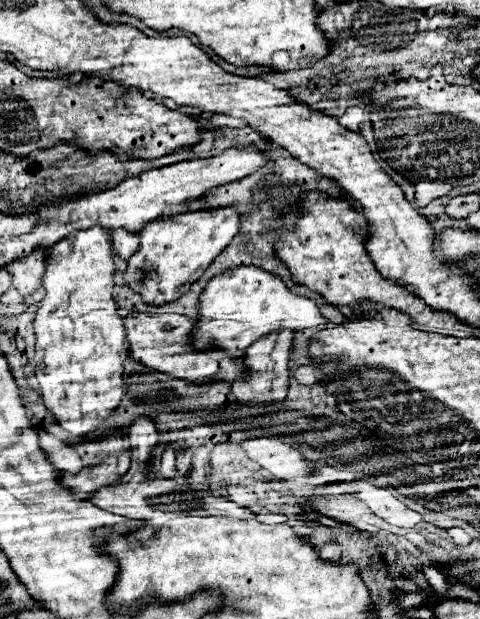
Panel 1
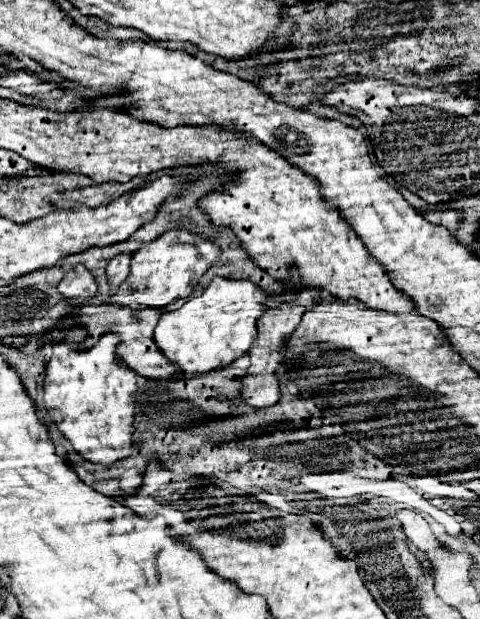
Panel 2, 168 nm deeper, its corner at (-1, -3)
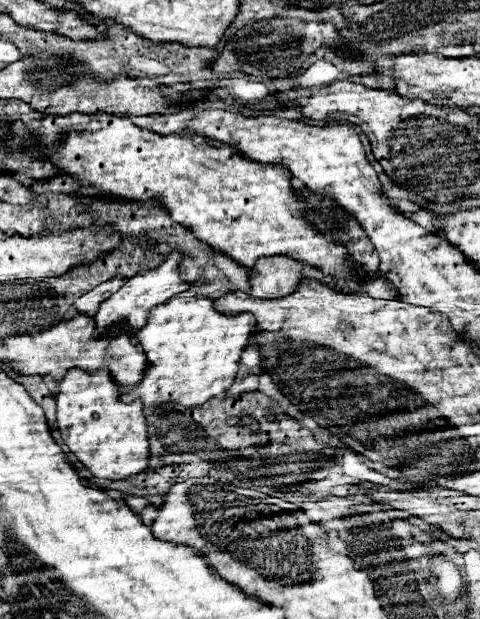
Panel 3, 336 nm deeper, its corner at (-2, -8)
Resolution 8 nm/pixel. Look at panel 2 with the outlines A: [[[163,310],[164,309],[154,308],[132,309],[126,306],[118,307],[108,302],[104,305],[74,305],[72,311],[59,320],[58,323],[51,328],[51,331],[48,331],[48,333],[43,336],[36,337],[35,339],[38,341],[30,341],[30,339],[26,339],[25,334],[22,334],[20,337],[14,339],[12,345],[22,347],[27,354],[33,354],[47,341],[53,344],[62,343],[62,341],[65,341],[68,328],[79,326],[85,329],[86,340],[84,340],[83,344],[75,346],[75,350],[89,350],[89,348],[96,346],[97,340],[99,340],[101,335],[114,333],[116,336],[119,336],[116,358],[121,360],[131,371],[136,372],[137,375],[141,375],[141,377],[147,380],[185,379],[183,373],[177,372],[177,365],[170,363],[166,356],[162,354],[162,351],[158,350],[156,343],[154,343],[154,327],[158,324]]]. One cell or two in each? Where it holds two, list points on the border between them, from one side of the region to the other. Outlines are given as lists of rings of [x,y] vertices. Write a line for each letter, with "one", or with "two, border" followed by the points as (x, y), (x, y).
A: one

